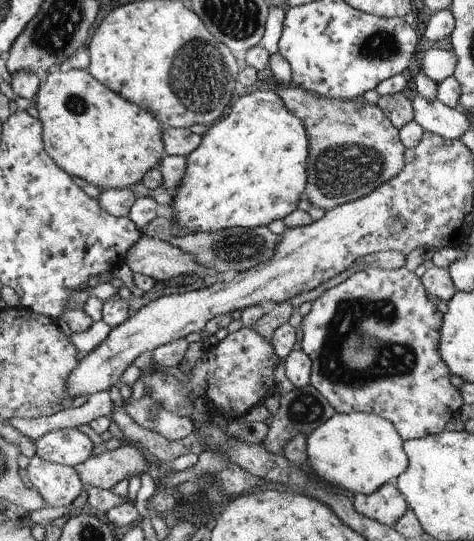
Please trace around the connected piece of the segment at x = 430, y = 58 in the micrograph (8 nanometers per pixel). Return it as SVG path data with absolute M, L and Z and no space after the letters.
M429 46L428 49L421 50L420 70L423 70L427 78L440 84L454 75L458 60L452 50L434 50Z

